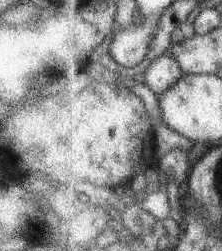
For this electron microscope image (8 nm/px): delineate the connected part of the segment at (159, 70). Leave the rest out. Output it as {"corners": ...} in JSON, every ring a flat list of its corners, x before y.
{"corners":[[170,50,159,57,155,63,142,75,142,80,153,87,155,93,161,94,169,91,177,81,186,74,182,65,175,59,175,55]]}

